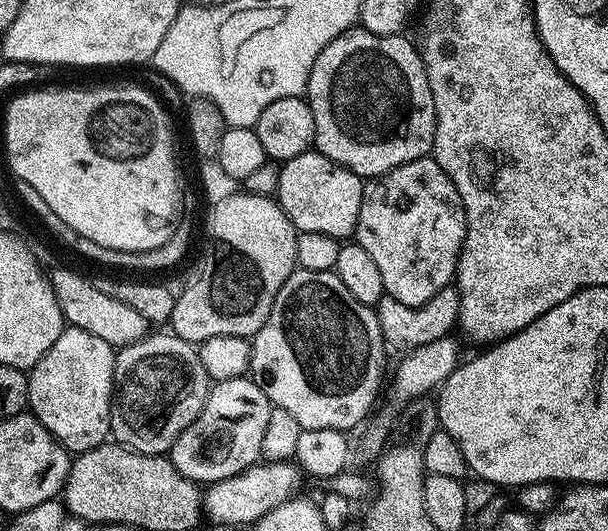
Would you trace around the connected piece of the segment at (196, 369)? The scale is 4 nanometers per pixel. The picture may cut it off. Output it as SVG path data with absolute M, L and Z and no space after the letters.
M148 333L143 338L118 348L115 356L115 386L111 397L111 435L114 442L140 451L142 455L167 455L171 446L197 421L207 400L209 380L205 365L201 365L198 350L192 344L178 339L173 333L154 335Z

